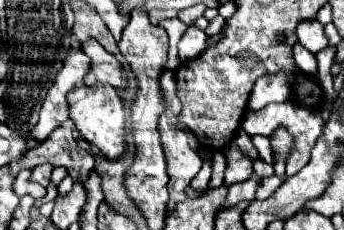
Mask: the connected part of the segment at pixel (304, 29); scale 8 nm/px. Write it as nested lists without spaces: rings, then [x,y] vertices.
[[[303,20],[297,24],[297,40],[309,52],[319,52],[327,46],[327,38],[323,34],[323,24],[317,20]]]

